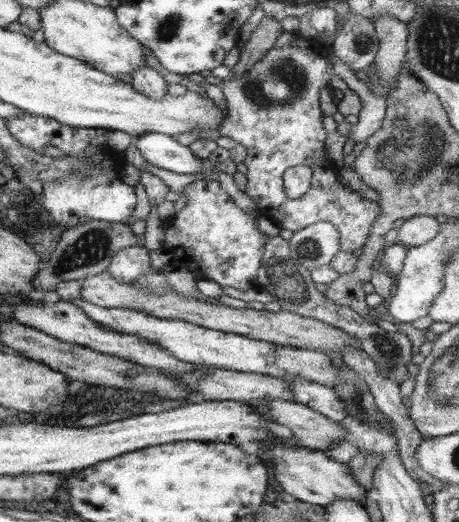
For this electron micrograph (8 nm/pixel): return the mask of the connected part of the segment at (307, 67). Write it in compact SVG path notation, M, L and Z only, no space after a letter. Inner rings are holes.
M281 33L273 47L265 53L257 63L251 64L251 69L241 72L235 78L225 78L218 86L223 90L227 100L228 115L219 127L219 135L230 137L247 148L245 165L247 166L247 186L245 195L256 202L261 213L273 221L280 229L301 231L317 222L331 222L340 231L341 250L352 252L367 242L373 222L377 214L381 214L379 203L362 197L361 194L346 187L338 169L325 157L326 131L323 126L324 114L320 109L319 90L331 87L331 69L326 58L315 53L315 49L297 33ZM295 165L307 165L313 169L312 184L309 191L299 199L289 199L283 187L283 174Z

